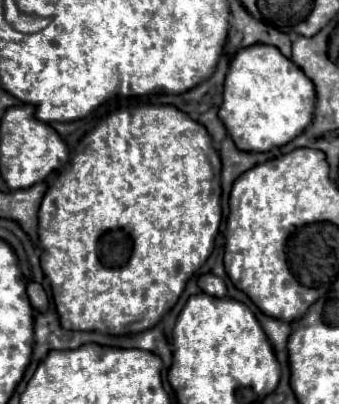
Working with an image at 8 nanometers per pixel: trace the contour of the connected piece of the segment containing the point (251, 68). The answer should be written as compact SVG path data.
M254 44L254 46L242 48L234 56L234 62L230 64L230 70L224 80L224 102L220 106L218 116L224 122L238 150L268 152L272 148L284 146L286 142L294 140L298 134L304 132L304 128L312 122L314 102L316 102L316 92L314 92L312 80L292 60L282 56L280 50L274 46Z

